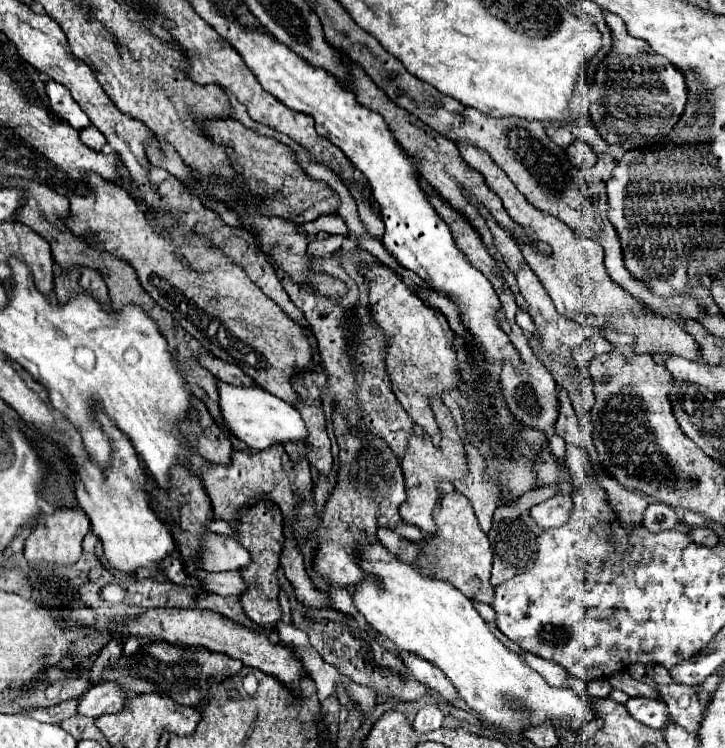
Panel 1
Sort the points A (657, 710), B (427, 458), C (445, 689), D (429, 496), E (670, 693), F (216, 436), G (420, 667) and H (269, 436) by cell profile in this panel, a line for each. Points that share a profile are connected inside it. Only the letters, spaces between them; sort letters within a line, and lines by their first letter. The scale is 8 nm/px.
A
B D
C G
E
F
H

